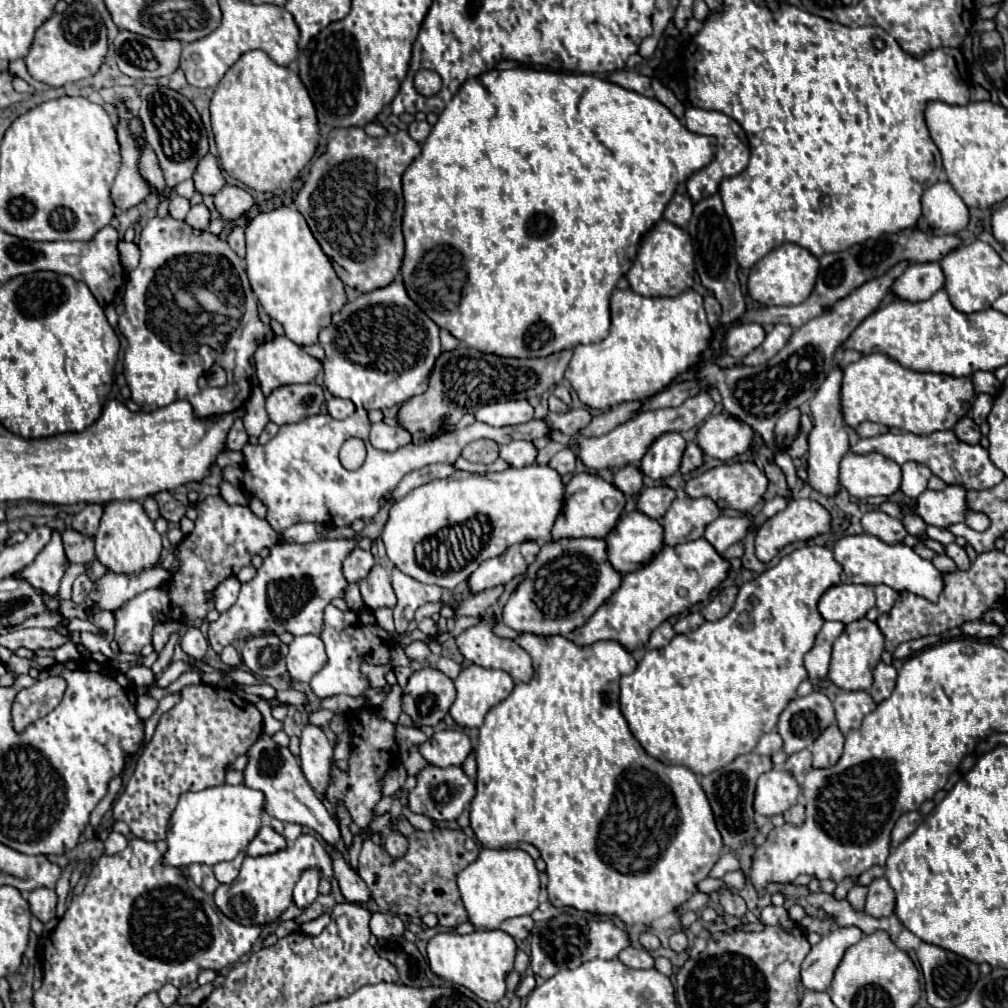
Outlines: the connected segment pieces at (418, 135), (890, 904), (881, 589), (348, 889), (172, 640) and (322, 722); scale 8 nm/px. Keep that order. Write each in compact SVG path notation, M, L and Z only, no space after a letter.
M415 120L415 122L411 122L411 124L409 124L409 128L407 128L407 130L409 130L409 136L421 144L421 142L427 138L427 132L431 130L431 126L429 126L425 120L421 120L421 122L419 122L419 120Z
M877 878L869 884L869 894L865 902L865 912L879 918L891 916L895 910L895 892L885 878Z
M879 584L879 586L874 587L874 593L877 594L877 604L869 610L866 614L866 618L871 621L876 621L881 614L889 612L897 600L897 592L885 584Z
M325 846L325 848L329 850L329 854L333 858L333 872L335 872L335 878L339 882L339 888L341 888L345 900L353 902L353 904L367 904L371 900L371 890L367 888L367 884L363 884L359 874L355 874L343 858L337 858L339 854L331 846Z
M172 634L163 650L159 652L158 658L151 667L155 675L162 673L171 663L175 645L178 643L179 635Z
M319 710L312 712L309 715L309 723L316 725L320 728L323 728L323 730L326 732L328 740L334 744L335 741L335 734L332 733L332 731L329 728L329 723L333 717L333 713L329 710Z

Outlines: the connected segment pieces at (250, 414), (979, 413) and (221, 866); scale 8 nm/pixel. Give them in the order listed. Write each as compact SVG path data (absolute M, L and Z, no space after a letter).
M259 386L251 390L251 396L247 398L243 410L245 410L243 422L245 422L247 434L249 436L259 436L269 422L269 416L265 412L265 396L263 396Z
M979 394L973 408L971 408L971 418L981 424L987 420L987 414L991 412L991 404L993 404L993 396L991 394Z
M240 853L237 857L230 862L219 862L213 866L213 872L215 872L215 878L223 884L231 884L239 874L239 870L243 863L245 855Z

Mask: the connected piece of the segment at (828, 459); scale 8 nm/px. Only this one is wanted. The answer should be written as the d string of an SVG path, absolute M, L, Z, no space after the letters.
M835 366L833 372L825 378L825 382L819 386L815 398L811 400L813 430L809 432L807 474L809 474L809 484L825 496L835 496L835 492L839 490L839 462L849 452L849 440L841 412L841 380L843 380L843 370Z

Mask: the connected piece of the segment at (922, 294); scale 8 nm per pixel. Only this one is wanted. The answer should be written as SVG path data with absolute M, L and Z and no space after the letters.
M939 262L911 264L893 282L891 294L899 300L921 302L921 300L929 300L943 286L945 286L945 274L943 274Z

